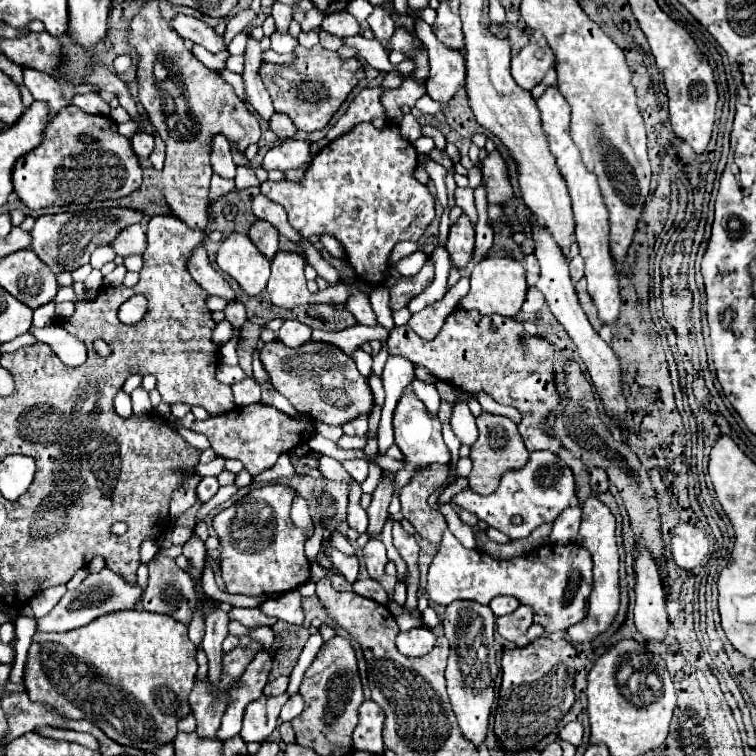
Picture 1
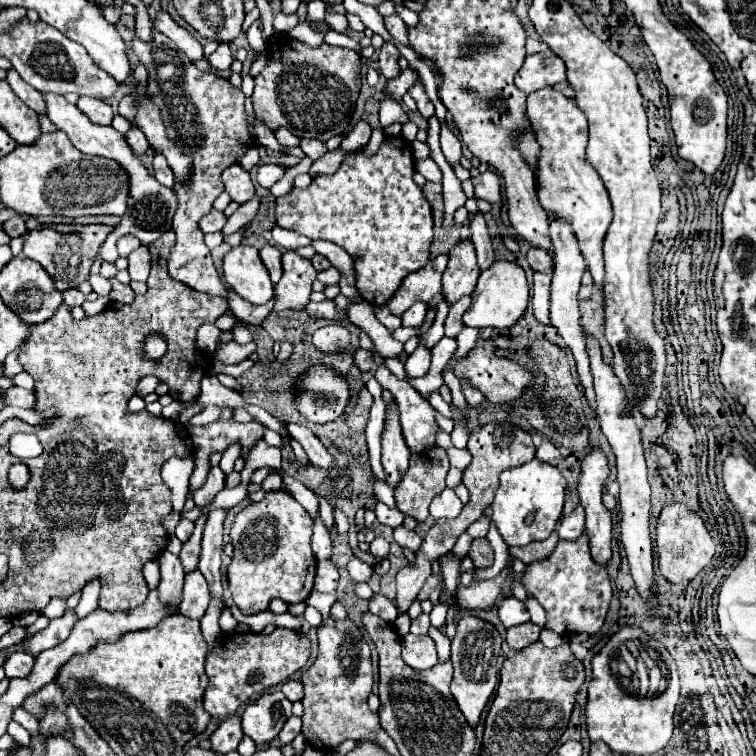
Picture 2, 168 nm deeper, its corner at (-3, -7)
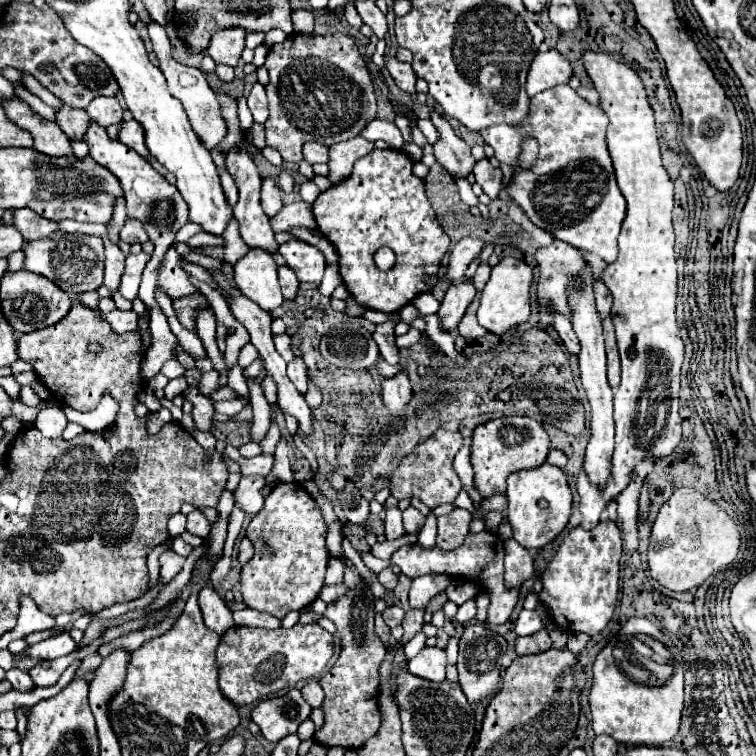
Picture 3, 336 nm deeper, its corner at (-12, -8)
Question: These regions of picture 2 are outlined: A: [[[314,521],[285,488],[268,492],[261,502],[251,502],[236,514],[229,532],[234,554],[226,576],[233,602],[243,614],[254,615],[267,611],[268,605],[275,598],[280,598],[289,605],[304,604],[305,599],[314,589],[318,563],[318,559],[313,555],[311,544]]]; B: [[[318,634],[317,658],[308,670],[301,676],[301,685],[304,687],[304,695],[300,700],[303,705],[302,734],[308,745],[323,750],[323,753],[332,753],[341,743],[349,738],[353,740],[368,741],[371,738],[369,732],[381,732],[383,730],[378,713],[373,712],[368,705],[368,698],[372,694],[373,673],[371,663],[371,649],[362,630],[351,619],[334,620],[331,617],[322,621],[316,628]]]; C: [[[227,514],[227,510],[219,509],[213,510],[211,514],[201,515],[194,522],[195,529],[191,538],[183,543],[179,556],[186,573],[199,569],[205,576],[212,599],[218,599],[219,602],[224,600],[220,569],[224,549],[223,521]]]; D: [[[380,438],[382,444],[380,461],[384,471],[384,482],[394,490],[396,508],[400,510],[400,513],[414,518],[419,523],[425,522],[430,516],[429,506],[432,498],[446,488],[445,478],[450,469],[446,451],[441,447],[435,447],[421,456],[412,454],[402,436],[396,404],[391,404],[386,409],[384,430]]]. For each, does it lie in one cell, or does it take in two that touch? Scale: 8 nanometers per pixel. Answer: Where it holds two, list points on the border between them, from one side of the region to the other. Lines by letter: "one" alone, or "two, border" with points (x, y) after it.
A: one
B: one
C: two, border (207, 515), (199, 544), (198, 568)
D: two, border (412, 454), (409, 458), (406, 473), (394, 491)

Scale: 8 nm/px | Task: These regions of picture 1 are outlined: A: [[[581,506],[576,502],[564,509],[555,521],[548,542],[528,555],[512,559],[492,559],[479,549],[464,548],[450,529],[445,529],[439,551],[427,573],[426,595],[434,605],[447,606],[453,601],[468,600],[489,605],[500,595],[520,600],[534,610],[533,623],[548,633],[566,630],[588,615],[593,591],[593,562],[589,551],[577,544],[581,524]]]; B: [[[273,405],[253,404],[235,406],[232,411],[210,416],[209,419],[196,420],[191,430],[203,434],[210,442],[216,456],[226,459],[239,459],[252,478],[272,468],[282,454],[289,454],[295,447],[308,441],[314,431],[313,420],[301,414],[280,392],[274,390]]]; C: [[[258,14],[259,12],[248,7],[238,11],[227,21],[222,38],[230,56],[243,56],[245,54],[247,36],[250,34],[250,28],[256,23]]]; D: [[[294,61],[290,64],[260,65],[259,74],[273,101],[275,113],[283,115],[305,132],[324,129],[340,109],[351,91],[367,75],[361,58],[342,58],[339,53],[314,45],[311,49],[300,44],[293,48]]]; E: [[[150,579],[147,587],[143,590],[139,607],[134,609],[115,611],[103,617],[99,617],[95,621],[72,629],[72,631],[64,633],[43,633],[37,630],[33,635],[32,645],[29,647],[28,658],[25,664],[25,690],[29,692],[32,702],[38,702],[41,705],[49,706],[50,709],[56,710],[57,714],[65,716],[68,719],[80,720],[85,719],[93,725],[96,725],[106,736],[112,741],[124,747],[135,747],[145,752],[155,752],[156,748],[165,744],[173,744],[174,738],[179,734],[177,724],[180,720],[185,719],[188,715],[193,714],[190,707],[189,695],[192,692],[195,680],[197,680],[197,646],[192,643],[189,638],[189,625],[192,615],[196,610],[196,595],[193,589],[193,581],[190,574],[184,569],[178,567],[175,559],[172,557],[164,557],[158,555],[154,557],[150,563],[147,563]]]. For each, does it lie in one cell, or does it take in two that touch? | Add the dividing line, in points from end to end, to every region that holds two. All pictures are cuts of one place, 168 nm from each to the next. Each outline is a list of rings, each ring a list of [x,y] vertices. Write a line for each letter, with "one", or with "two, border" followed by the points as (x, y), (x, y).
A: two, border (547, 542), (553, 544), (576, 542)
B: two, border (272, 406), (292, 416), (298, 415)
C: two, border (249, 31), (246, 29), (241, 30), (227, 46)
D: one
E: two, border (139, 608), (169, 614), (188, 626)

